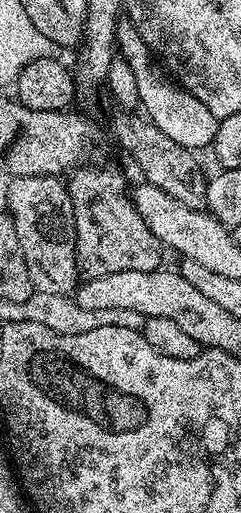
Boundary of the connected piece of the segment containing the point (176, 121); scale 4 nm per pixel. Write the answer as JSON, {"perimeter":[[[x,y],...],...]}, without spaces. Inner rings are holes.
{"perimeter":[[[129,21],[119,22],[116,47],[136,75],[139,104],[145,118],[157,125],[164,133],[168,133],[168,137],[172,137],[172,141],[176,141],[182,147],[191,149],[209,148],[213,144],[214,134],[218,132],[220,120],[210,112],[208,105],[204,105],[204,101],[200,101],[175,82],[173,78],[168,77],[165,70],[157,71],[154,68],[155,56],[140,33]]]}

